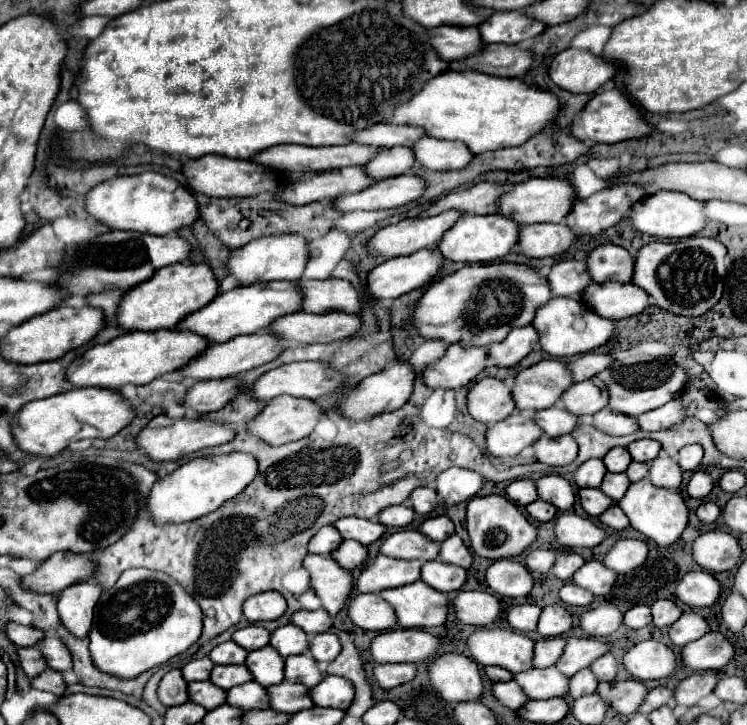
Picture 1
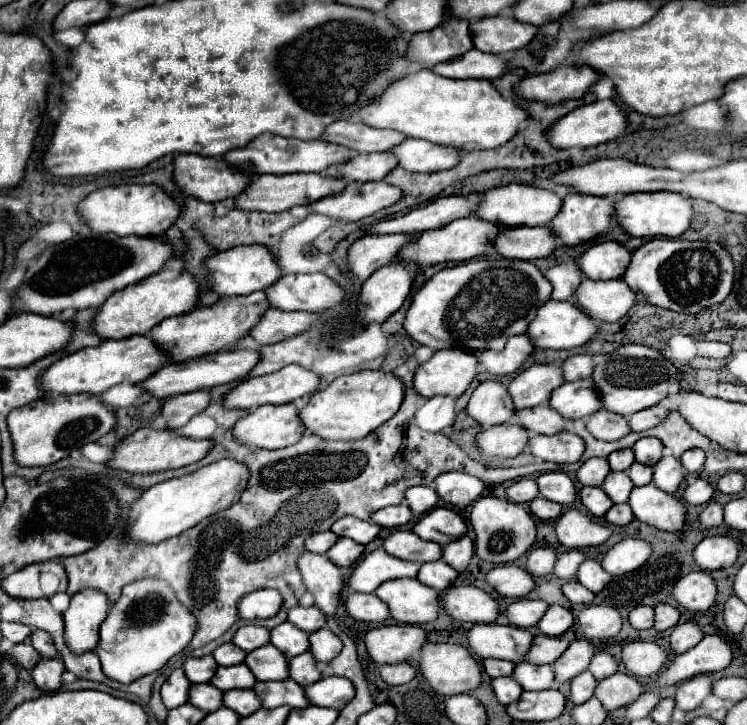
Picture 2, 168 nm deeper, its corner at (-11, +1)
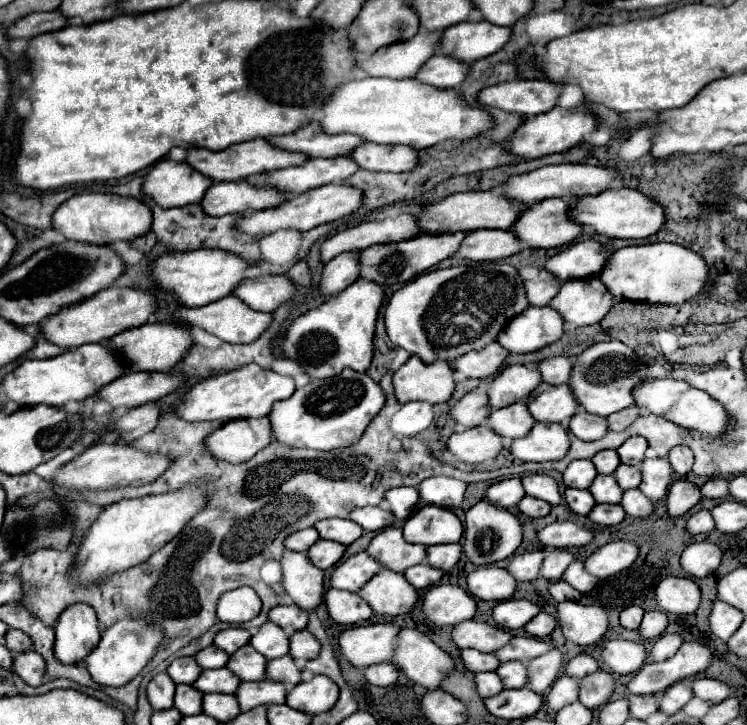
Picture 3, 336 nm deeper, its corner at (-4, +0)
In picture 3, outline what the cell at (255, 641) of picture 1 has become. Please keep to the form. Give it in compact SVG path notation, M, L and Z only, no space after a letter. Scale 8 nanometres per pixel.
M226 628L216 634L214 644L222 650L224 648L242 648L250 642L250 638L252 638L252 634L246 628Z

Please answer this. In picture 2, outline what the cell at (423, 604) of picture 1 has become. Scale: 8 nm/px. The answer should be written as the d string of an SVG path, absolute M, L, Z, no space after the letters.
M391 579L385 581L379 589L375 589L375 595L387 603L389 613L399 623L429 623L435 621L439 615L439 593L431 591L431 587L423 587L417 579Z

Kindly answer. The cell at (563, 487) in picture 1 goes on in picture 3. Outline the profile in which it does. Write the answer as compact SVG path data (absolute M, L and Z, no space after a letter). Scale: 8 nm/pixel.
M528 474L522 478L522 484L524 484L524 490L528 496L540 498L552 506L560 504L560 500L562 500L556 480L548 474Z

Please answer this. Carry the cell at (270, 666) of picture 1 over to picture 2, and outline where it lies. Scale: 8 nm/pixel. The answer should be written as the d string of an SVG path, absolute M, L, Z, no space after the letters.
M271 643L247 653L247 667L257 681L287 679L287 659L271 647Z

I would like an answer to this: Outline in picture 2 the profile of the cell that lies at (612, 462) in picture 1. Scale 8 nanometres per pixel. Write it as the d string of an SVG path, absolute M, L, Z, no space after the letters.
M621 449L621 451L615 451L607 457L609 465L611 465L611 471L627 471L631 467L631 463L635 461L633 457L633 451L631 449Z

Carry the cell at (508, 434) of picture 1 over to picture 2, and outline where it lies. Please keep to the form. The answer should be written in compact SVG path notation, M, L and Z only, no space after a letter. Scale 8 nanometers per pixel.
M503 423L503 425L493 425L489 429L481 429L475 435L475 445L485 455L515 457L525 449L527 439L529 435L527 431L523 431L523 427Z

